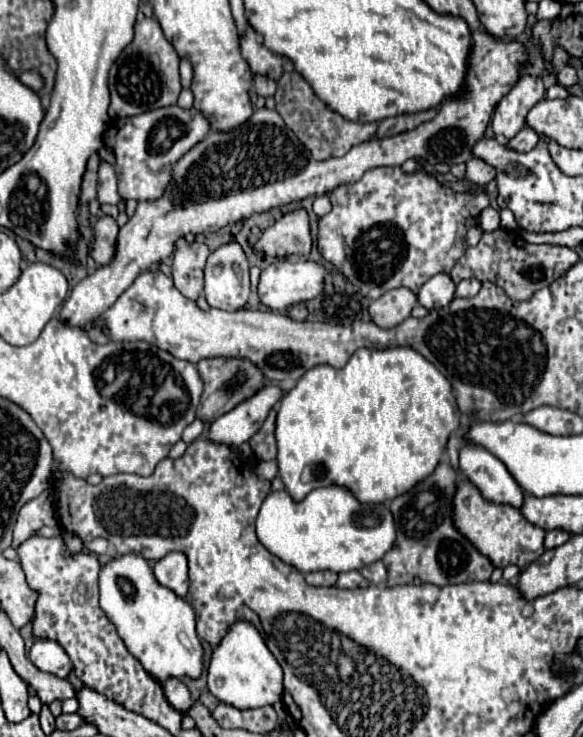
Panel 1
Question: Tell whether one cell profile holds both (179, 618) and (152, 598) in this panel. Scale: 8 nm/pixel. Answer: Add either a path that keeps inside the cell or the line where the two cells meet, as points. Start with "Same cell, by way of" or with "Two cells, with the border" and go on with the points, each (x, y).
Same cell, by way of (157, 609)

